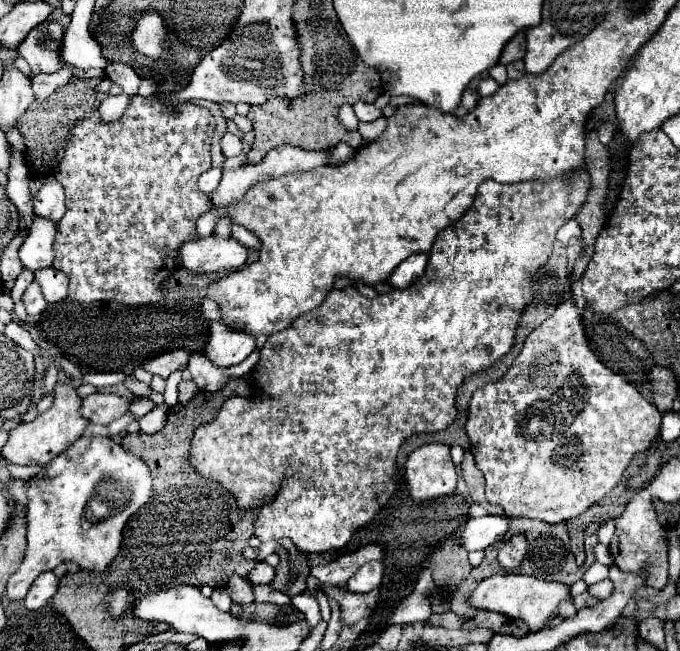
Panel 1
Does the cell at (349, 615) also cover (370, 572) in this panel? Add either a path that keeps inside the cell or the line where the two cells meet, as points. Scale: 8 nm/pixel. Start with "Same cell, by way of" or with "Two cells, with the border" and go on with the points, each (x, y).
Two cells, with the border (346, 588), (346, 590), (349, 591), (349, 593), (354, 594), (367, 594), (379, 589)

